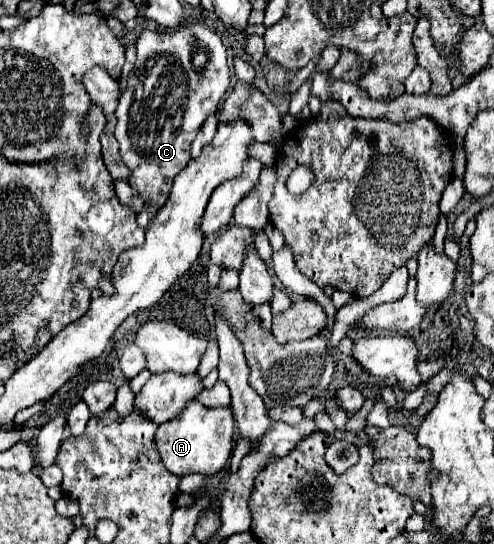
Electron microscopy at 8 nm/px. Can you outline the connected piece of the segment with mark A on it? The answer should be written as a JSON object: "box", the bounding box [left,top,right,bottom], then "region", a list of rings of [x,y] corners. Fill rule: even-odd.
{"box":[155,401,235,477],"region":[[[193,401],[173,421],[159,425],[155,443],[165,467],[171,473],[181,477],[189,473],[203,473],[211,477],[227,467],[227,461],[233,451],[233,433],[235,433],[233,427],[235,427],[235,419],[231,407],[209,409],[199,401]]]}

